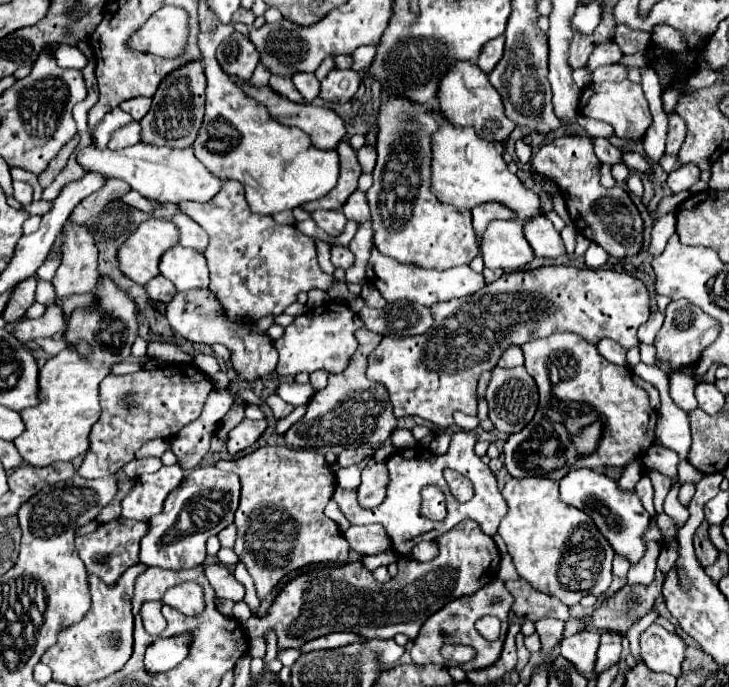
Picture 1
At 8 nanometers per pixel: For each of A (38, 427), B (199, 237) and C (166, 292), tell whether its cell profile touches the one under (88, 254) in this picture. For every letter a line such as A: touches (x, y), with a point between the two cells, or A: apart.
A: touches (96, 282)
B: apart
C: apart

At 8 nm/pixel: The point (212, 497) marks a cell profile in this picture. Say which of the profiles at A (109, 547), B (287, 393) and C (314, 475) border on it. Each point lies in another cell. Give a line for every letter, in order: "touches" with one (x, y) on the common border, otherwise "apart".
A: touches (139, 542)
B: apart
C: touches (240, 486)

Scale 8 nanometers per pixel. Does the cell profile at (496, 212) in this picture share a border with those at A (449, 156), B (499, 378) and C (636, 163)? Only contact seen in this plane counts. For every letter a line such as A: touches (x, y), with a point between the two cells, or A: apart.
A: touches (497, 203)
B: apart
C: apart

